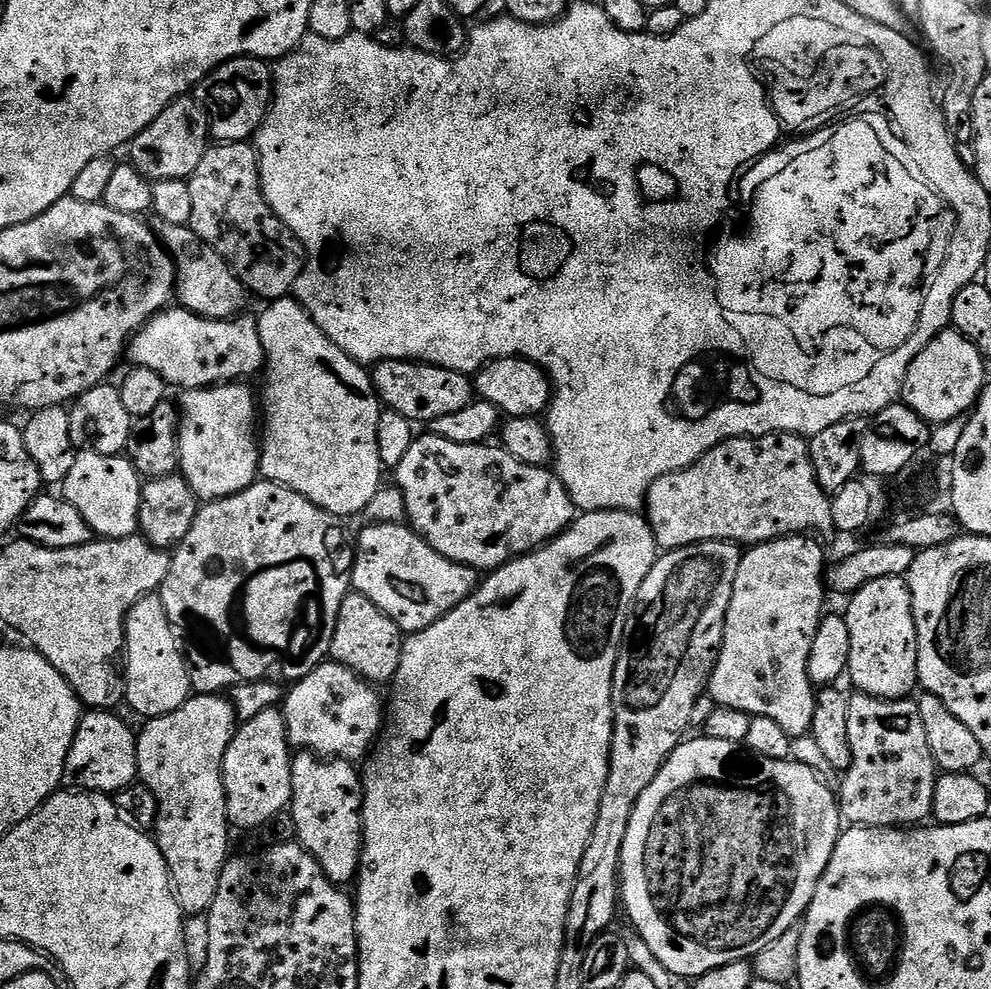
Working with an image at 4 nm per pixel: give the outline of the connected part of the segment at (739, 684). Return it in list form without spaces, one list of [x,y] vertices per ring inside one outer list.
[[[812,534],[783,536],[749,547],[741,555],[738,578],[734,578],[734,590],[726,610],[724,641],[706,689],[713,705],[742,710],[750,717],[770,718],[793,738],[811,733],[816,705],[817,689],[808,677],[808,663],[810,647],[826,612],[826,563],[824,548],[815,539],[819,540]]]

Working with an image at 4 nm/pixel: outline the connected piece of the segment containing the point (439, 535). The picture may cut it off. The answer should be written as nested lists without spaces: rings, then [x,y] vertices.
[[[431,434],[417,435],[410,450],[406,450],[406,458],[394,470],[394,484],[406,498],[407,523],[411,528],[438,554],[477,570],[495,570],[535,552],[562,535],[578,515],[555,471],[523,464],[503,446],[492,446],[488,442],[459,444]]]

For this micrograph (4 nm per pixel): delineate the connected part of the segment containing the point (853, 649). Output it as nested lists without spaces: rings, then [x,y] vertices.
[[[903,576],[874,578],[874,582],[852,593],[847,604],[850,658],[846,676],[847,679],[852,679],[852,684],[856,687],[853,689],[857,693],[883,700],[911,697],[912,691],[917,691],[918,688],[918,638],[907,579]]]

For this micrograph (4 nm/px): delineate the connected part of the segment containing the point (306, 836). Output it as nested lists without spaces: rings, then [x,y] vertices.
[[[297,751],[292,757],[292,802],[290,805],[290,813],[292,812],[292,824],[296,827],[295,839],[303,844],[304,849],[308,851],[318,862],[318,866],[322,866],[324,875],[330,877],[335,884],[348,886],[357,879],[360,870],[360,851],[364,848],[364,786],[362,783],[361,773],[358,771],[357,765],[350,760],[338,760],[335,758],[325,758],[316,755],[315,752]]]

